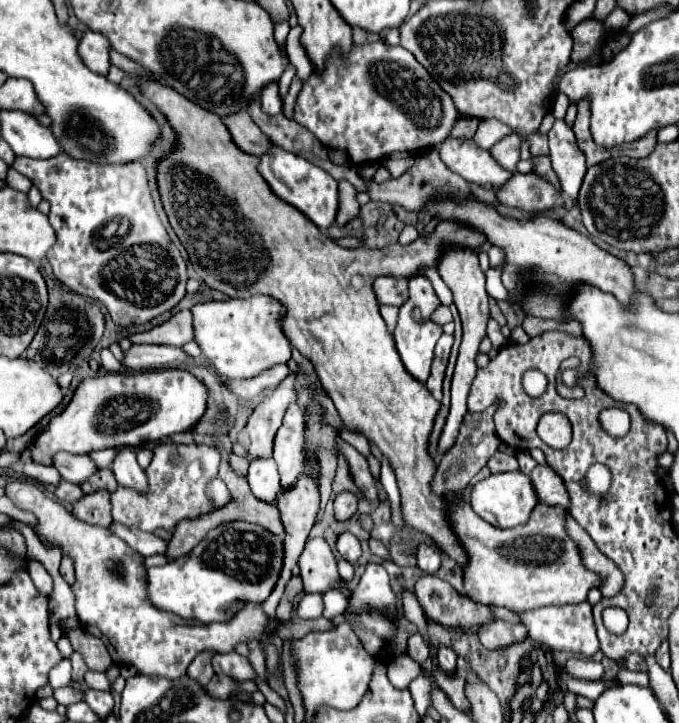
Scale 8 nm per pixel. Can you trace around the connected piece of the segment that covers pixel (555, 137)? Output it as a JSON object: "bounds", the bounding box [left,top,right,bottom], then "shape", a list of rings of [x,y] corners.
{"bounds":[550,120,586,202],"shape":[[[556,120],[550,130],[550,158],[564,194],[576,202],[582,178],[586,174],[586,160],[576,146],[572,128],[568,128],[564,120]]]}

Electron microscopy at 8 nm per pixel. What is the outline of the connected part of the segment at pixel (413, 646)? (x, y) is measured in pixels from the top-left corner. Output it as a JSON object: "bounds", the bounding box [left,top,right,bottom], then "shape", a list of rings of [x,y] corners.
{"bounds":[408,632,430,664],"shape":[[[418,632],[410,634],[410,638],[408,638],[408,656],[412,660],[416,660],[418,664],[424,664],[428,660],[428,656],[430,656],[428,646],[424,644],[424,640],[422,640],[422,636]]]}

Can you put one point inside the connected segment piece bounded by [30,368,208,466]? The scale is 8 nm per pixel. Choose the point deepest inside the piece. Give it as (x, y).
(114, 410)

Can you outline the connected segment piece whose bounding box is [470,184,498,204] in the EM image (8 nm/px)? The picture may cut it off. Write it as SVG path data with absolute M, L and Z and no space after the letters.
M470 184L470 190L472 190L474 196L478 196L482 202L486 200L486 202L498 204L498 200L496 200L496 196L494 196L494 192L492 192L490 188L478 188L478 184Z

